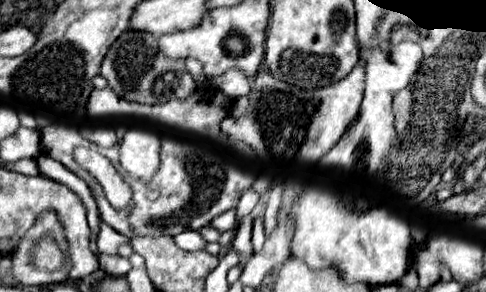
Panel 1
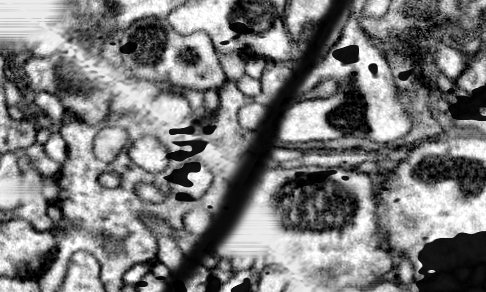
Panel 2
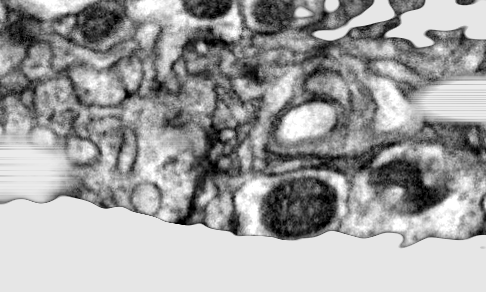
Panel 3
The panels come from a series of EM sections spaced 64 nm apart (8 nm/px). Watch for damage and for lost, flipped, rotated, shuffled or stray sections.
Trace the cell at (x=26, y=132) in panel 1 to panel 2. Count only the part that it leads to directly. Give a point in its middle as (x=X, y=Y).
(x=50, y=188)

